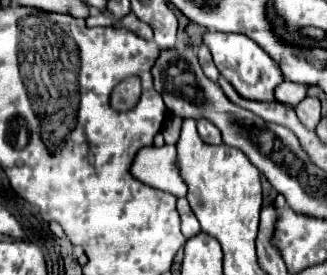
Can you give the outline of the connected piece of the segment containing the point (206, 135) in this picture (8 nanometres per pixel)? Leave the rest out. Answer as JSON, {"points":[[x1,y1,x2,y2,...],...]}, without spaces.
{"points":[[198,121,198,135,208,145,220,145,222,143,218,129,214,125,210,125,210,121]]}

